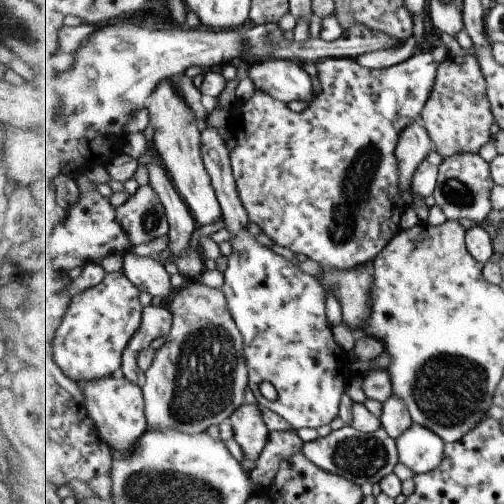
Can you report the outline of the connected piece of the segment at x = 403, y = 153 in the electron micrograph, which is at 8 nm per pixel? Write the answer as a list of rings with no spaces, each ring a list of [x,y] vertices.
[[[421,119],[409,124],[401,134],[398,142],[397,157],[401,172],[402,188],[408,190],[417,168],[425,162],[425,158],[433,152],[434,142]]]

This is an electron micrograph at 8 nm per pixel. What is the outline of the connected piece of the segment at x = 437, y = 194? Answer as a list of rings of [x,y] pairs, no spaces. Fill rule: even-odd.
[[[478,153],[455,154],[455,156],[445,158],[440,166],[439,178],[433,196],[447,220],[467,219],[481,223],[493,212],[491,194],[495,185],[493,178],[491,178],[489,162],[485,162]]]

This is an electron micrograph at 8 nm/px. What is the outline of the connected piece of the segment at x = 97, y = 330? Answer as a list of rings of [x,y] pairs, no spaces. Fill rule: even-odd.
[[[122,270],[106,273],[105,280],[75,296],[49,346],[49,358],[42,372],[76,383],[120,373],[123,353],[142,327],[144,306],[139,296],[141,291]]]

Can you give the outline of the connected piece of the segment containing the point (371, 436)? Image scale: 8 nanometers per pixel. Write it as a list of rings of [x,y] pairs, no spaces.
[[[343,426],[335,430],[329,436],[318,437],[309,441],[302,448],[305,456],[327,472],[347,477],[351,482],[363,486],[363,484],[380,484],[380,482],[393,472],[393,468],[399,464],[397,443],[383,426],[373,433],[359,432],[353,426]]]

